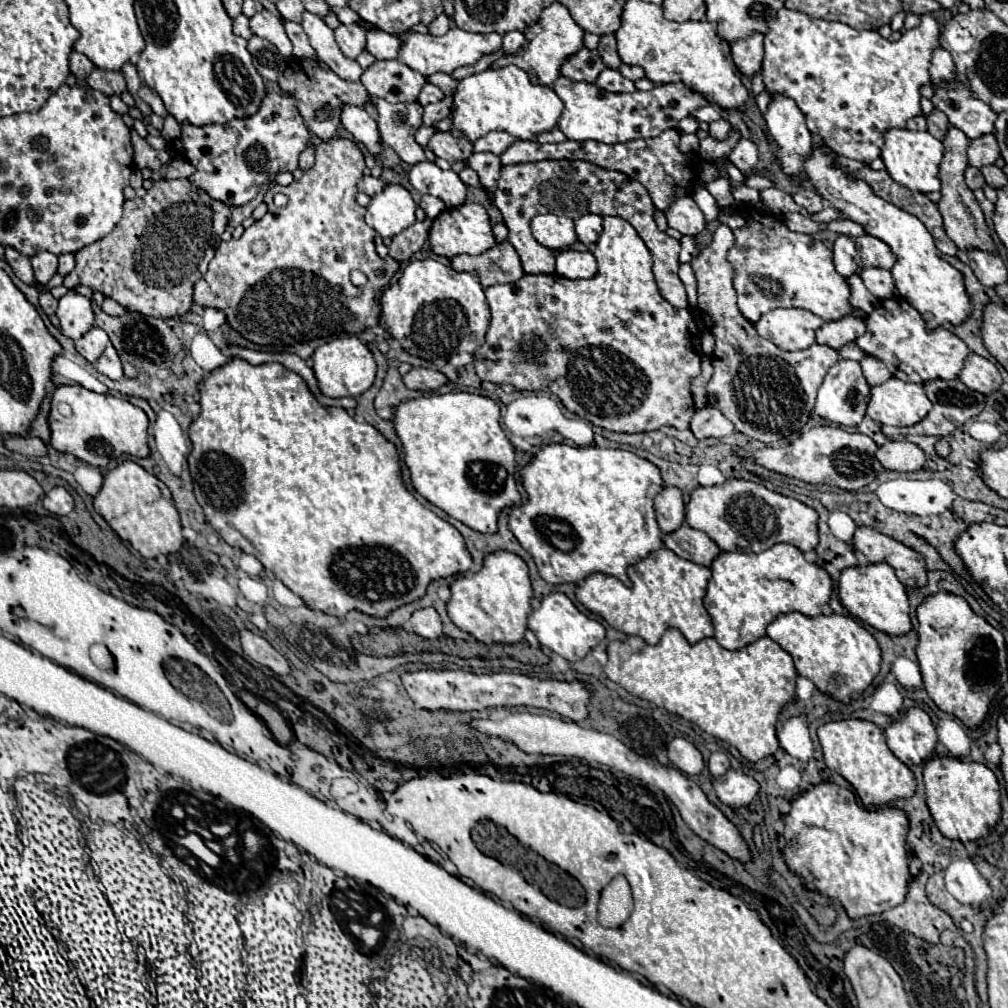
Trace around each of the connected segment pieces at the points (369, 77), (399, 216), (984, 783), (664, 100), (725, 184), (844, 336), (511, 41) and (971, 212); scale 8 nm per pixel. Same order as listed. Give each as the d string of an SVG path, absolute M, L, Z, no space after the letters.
M392 59L370 65L360 81L372 97L380 97L390 103L412 103L416 101L418 91L422 91L426 77Z
M388 185L382 193L372 197L366 209L366 223L376 229L380 237L394 237L416 221L416 203L412 195L400 185Z
M934 757L924 765L926 803L940 833L952 841L976 841L990 835L1002 817L1000 785L982 763L962 763L954 757Z
M558 77L554 93L562 99L564 111L560 117L560 131L574 141L600 141L600 143L624 143L634 139L658 137L666 129L676 129L678 121L688 117L692 111L708 105L704 95L682 87L682 83L656 85L650 91L634 93L610 93L590 83L578 83L566 77Z
M720 177L720 179L712 181L712 183L706 183L704 187L706 187L706 189L712 193L712 197L718 201L720 209L730 209L732 205L736 205L736 201L734 201L734 197L732 197L732 183L730 183L730 179Z
M844 317L840 321L828 321L816 331L816 341L820 345L828 345L832 349L840 349L846 343L856 341L866 331L864 319L858 317Z
M510 31L504 35L504 43L502 43L502 53L504 55L512 55L514 51L518 51L518 47L522 47L524 43L524 35L520 31Z
M956 127L948 129L948 135L944 139L944 159L940 163L940 181L942 181L942 199L938 203L938 209L944 217L944 229L946 235L956 243L956 247L960 251L972 251L972 249L980 249L980 251L990 251L990 253L998 253L994 247L994 241L990 237L988 225L984 221L984 213L974 197L974 193L966 187L964 183L964 171L968 167L968 157L966 157L966 149L970 145L970 139L966 135L962 135L962 131L958 131Z

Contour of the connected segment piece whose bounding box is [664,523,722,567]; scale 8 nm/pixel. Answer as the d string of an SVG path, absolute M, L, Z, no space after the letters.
M686 523L674 533L664 535L664 545L672 549L676 555L704 567L710 567L710 563L714 561L714 555L722 553L722 549L706 533L696 531Z

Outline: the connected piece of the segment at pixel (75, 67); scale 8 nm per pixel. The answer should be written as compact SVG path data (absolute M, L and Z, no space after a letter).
M72 51L72 55L70 55L70 71L80 83L90 75L92 69L94 69L94 65L86 55L82 55L78 51Z

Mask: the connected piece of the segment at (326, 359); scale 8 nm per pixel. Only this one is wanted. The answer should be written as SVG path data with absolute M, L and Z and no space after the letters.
M354 335L336 337L330 343L320 345L314 351L312 361L314 361L312 369L318 379L320 391L326 397L356 397L356 395L362 395L366 389L370 389L370 385L374 383L376 361L370 353L370 349Z

